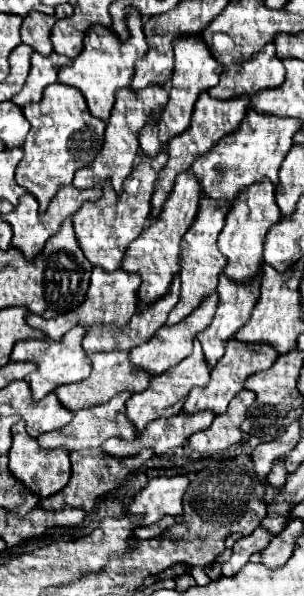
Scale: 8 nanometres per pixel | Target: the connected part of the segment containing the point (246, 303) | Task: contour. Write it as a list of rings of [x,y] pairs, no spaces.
[[[220,277],[216,293],[216,315],[212,323],[196,337],[202,343],[208,367],[216,365],[216,361],[224,355],[228,339],[250,321],[254,301],[258,301],[258,285],[254,285],[254,289],[242,289],[242,285],[230,285],[226,277]]]

